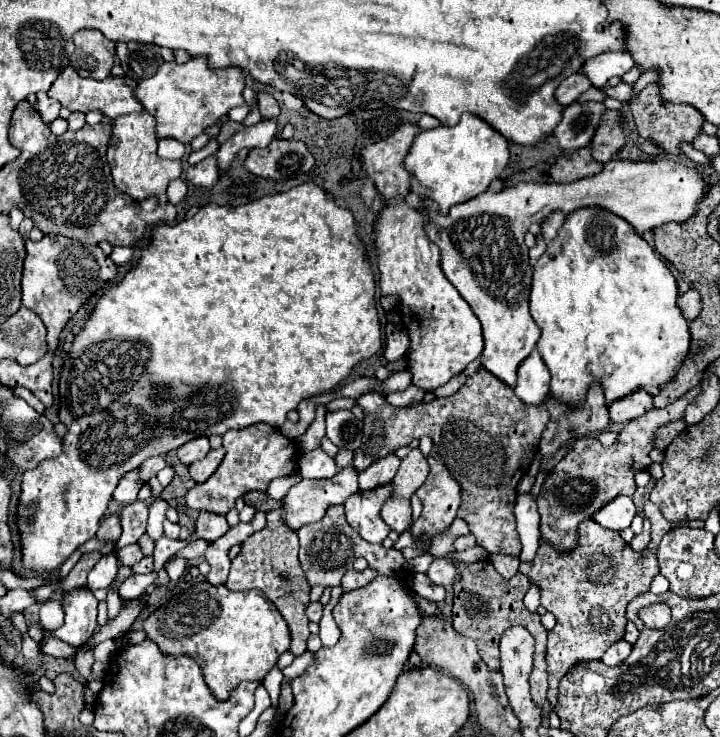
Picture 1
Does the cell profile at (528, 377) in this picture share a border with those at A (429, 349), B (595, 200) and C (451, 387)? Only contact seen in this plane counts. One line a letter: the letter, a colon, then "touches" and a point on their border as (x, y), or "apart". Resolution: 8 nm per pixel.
A: apart
B: touches (519, 364)
C: apart

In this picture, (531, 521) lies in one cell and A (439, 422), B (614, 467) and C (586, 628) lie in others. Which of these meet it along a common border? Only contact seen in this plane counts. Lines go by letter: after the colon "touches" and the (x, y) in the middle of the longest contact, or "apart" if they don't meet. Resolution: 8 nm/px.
A: touches (516, 525)
B: touches (539, 517)
C: touches (536, 552)

